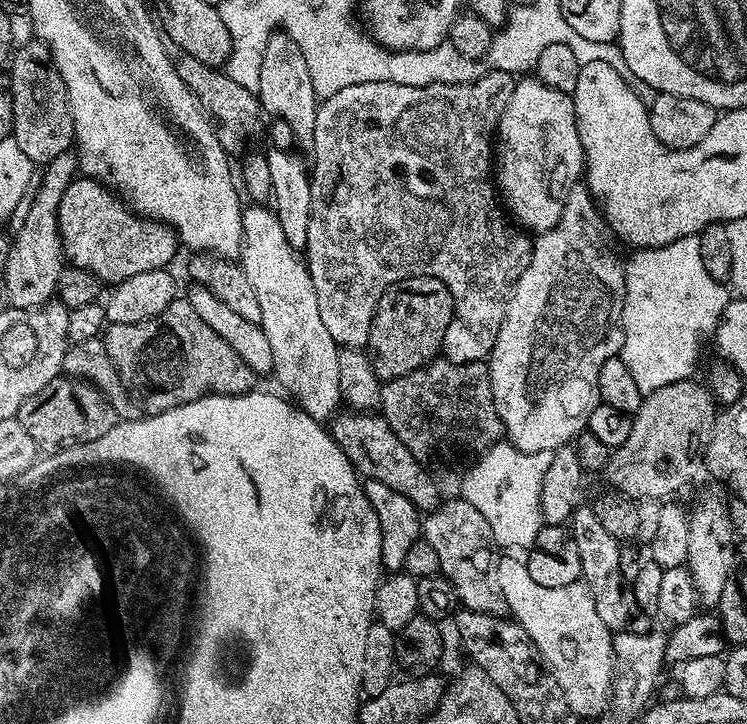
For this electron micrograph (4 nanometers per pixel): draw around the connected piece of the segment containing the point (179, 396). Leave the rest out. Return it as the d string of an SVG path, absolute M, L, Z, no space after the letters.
M177 298L162 310L160 316L150 318L146 322L122 322L108 324L102 333L106 346L106 354L110 362L114 362L114 370L118 370L118 378L122 378L122 386L136 399L145 413L165 412L174 406L182 406L186 402L194 402L203 396L241 396L257 387L258 373L250 370L242 358L202 318L198 318L194 306L190 306L187 298Z

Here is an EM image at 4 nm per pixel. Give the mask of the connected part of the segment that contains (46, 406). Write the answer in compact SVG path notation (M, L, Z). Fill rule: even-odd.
M61 374L46 386L42 386L38 394L22 402L18 419L22 426L26 426L26 434L34 438L37 449L41 453L51 454L98 439L112 429L118 417L108 405L108 400L94 385Z

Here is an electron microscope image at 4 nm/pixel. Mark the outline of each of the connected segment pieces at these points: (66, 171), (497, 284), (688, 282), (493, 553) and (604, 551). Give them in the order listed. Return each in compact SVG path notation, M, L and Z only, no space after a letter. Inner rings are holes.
M71 151L58 154L58 158L49 162L43 172L44 177L41 180L39 177L31 195L25 221L20 228L15 229L8 246L6 270L2 274L2 280L4 296L8 299L6 304L10 308L39 308L49 303L57 295L60 272L66 266L58 230L58 202L62 202L62 190L66 190L66 186L70 186L77 175L77 157Z
M491 70L484 76L471 80L468 84L402 86L390 82L362 82L358 86L346 86L346 90L338 90L338 94L333 96L323 97L322 103L316 109L314 138L310 145L313 156L309 173L311 214L307 227L307 246L304 252L308 273L311 274L311 284L318 297L318 311L321 312L322 321L326 314L332 322L342 324L344 332L358 328L358 334L369 334L377 304L390 285L405 280L406 277L439 276L442 283L450 290L452 301L456 304L454 318L446 330L443 355L459 364L479 360L487 361L491 357L492 347L498 338L498 330L502 326L502 318L506 314L508 299L518 278L522 278L522 270L526 270L526 266L530 262L534 243L533 237L527 231L517 227L506 215L505 209L498 199L497 189L494 187L494 137L500 127L500 115L506 110L506 102L510 102L510 94L514 94L517 83L517 77L510 72ZM433 218L443 224L452 224L452 229L444 228L444 237L447 239L448 231L452 231L452 237L447 243L448 258L440 258L440 252L444 252L444 244L440 241L440 236L436 236L436 254L434 254L434 250L428 250L428 228L432 225ZM461 256L467 258L468 268L464 268L464 263L460 261Z
M699 235L633 253L624 266L624 341L619 358L626 362L638 390L647 394L672 382L693 379L700 335L707 328L715 329L730 292L702 266Z
M463 498L445 499L422 520L422 539L430 542L438 554L440 572L454 586L456 599L463 607L475 612L502 616L508 612L508 603L498 582L498 562L501 553L494 538L494 530L486 518Z
M577 506L573 509L570 531L574 546L578 546L578 558L582 558L580 574L594 598L598 618L602 618L604 625L613 633L653 631L653 617L646 610L642 610L642 606L638 606L638 598L634 598L631 583L622 578L622 569L618 563L621 541L616 540L614 534L607 532L602 527L602 522L598 522L595 507Z

